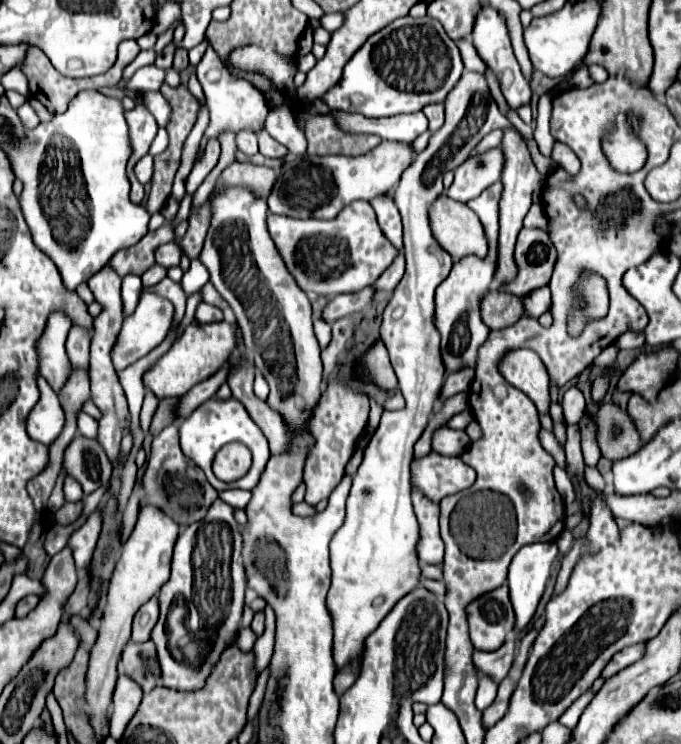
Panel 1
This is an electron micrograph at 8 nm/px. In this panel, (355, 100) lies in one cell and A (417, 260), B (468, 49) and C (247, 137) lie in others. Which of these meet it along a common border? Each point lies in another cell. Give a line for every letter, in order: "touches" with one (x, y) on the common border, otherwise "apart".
A: touches (453, 86)
B: touches (460, 55)
C: apart

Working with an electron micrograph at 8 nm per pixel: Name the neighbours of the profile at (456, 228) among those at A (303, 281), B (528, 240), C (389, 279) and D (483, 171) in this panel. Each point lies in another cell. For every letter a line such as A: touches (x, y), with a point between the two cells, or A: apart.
A: apart
B: apart
C: apart
D: touches (454, 200)

